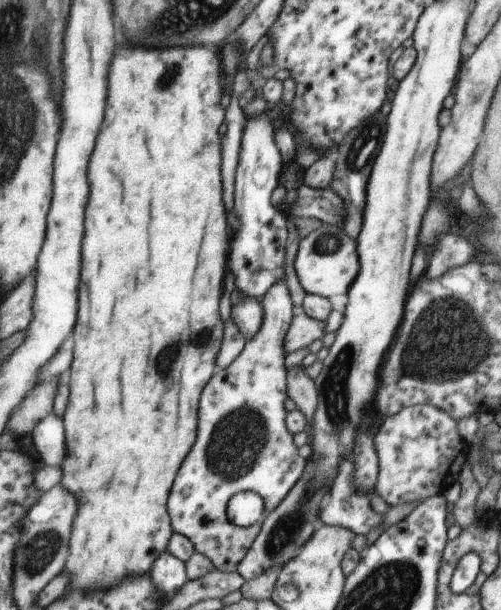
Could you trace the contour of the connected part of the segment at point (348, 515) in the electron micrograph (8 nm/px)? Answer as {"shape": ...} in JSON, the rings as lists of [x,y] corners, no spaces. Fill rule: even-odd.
{"shape":[[[349,458],[340,460],[338,476],[330,494],[322,498],[320,520],[330,526],[342,526],[356,535],[364,535],[379,528],[384,522],[384,513],[376,512],[368,494],[358,494],[352,486],[354,464]]]}

